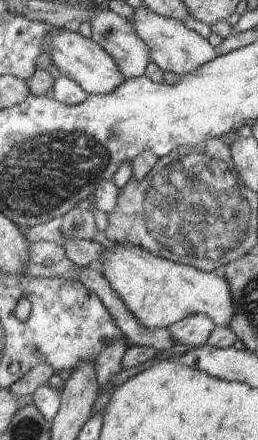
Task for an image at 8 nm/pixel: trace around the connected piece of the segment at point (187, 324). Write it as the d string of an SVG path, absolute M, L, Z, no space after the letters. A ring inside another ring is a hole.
M198 313L175 322L166 330L171 334L176 344L190 344L193 347L201 347L207 344L214 327L215 324L210 317Z

